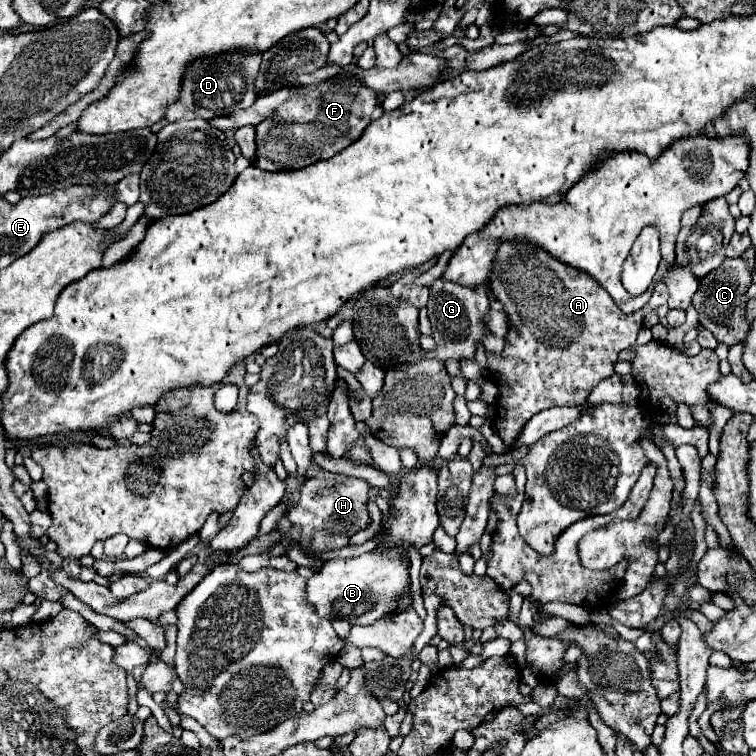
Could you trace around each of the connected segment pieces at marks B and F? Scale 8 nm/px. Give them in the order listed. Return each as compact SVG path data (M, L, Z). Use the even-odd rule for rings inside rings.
M395 550L367 552L349 560L329 560L307 580L307 604L315 608L319 618L351 620L351 624L367 626L395 608L395 598L409 586L407 564Z
M337 76L337 80L349 80L353 86L325 86L313 84L299 90L283 106L277 108L273 118L257 124L257 162L263 170L297 170L319 160L329 160L343 148L353 144L371 122L371 108L377 92L363 88L363 84L349 76Z

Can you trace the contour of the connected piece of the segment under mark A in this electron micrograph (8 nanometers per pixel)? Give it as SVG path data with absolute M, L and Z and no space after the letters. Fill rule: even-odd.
M509 242L499 248L489 288L491 294L505 304L505 310L511 318L511 332L505 340L503 354L499 358L487 354L493 378L507 382L507 400L501 400L497 412L497 417L501 419L497 434L505 444L513 444L513 440L517 440L521 434L521 428L537 412L553 406L583 404L589 396L589 390L613 372L619 354L635 346L638 333L643 327L643 310L623 314L613 298L601 286L597 286L589 274L579 272L577 268L567 268L567 264L553 260L545 250L535 246L531 248L529 244Z

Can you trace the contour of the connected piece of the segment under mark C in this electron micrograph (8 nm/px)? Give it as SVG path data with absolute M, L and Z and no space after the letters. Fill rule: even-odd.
M725 258L723 264L705 276L701 282L697 294L693 296L693 306L699 310L699 322L703 328L711 330L719 342L725 342L729 346L743 342L749 324L745 320L745 304L747 304L747 288L751 284L751 272L745 268L745 262L741 258Z

